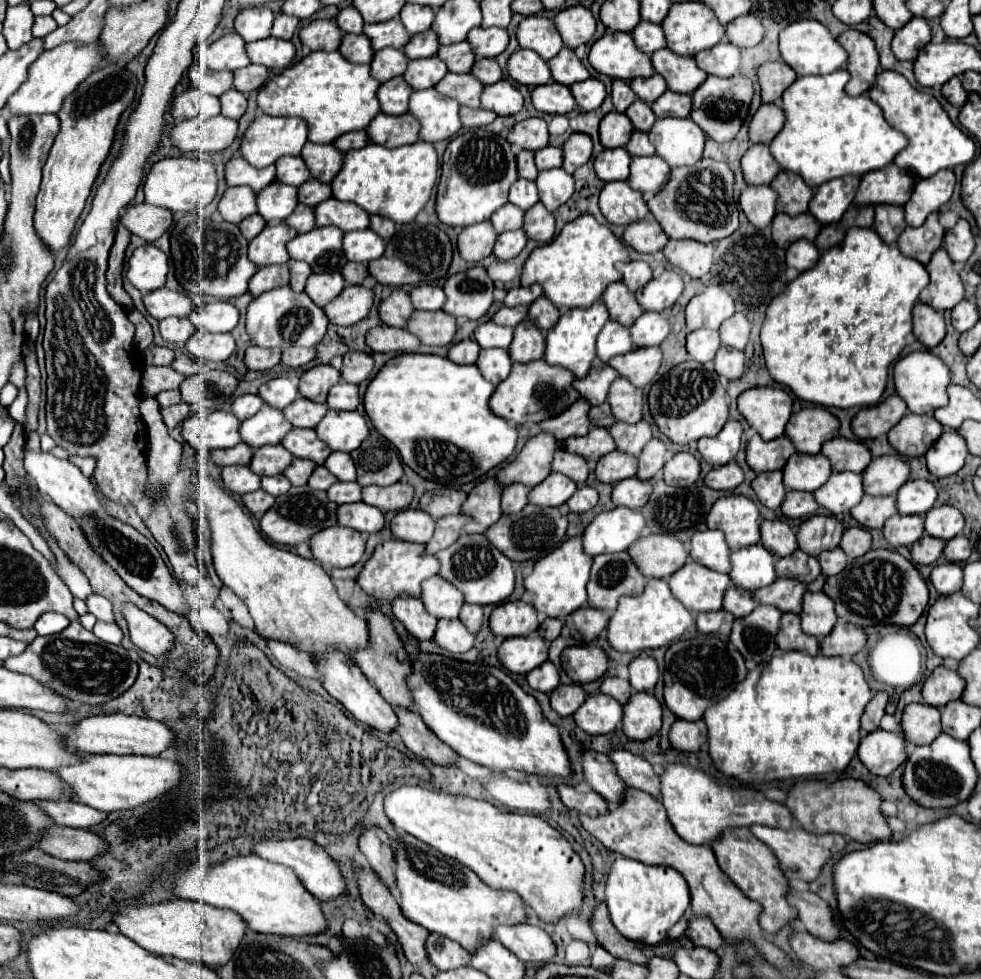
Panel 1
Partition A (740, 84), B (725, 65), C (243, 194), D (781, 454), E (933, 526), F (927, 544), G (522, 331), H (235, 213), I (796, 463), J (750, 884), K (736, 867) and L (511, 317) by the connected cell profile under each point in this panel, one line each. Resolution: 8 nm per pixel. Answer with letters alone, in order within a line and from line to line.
A
B
C H
D
E
F
G
I
J K
L

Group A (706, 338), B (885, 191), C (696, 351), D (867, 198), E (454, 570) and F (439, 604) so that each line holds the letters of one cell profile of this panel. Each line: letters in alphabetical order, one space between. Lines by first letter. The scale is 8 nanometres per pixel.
A C
B D
E
F

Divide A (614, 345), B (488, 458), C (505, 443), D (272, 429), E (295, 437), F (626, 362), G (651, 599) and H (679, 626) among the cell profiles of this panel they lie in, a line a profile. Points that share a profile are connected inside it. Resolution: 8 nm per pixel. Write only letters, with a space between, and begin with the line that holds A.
A
B C
D
E
F
G H

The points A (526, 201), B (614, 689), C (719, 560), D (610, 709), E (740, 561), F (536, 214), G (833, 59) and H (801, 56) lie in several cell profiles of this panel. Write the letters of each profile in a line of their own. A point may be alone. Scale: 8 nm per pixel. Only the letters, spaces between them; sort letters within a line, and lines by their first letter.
A
B
C
D
E
F
G H

